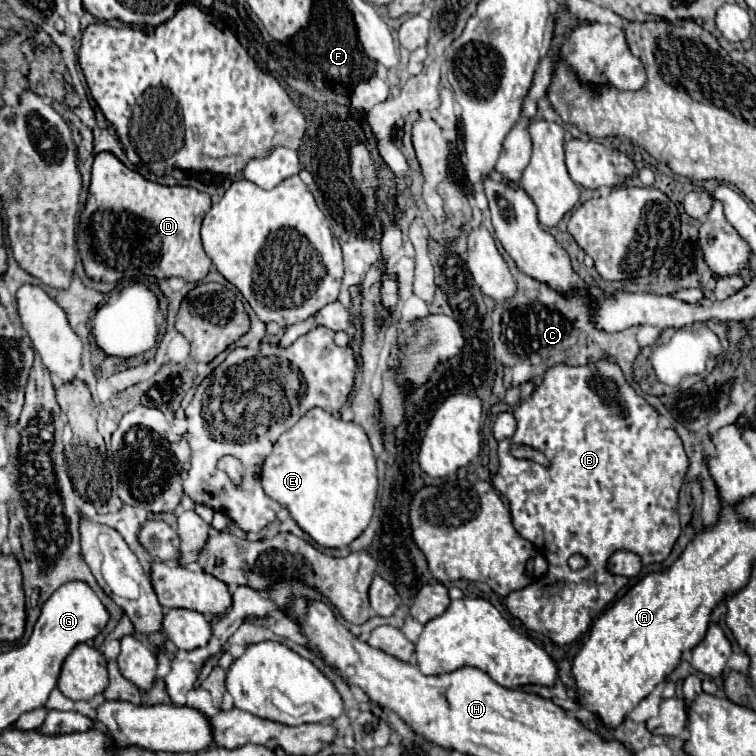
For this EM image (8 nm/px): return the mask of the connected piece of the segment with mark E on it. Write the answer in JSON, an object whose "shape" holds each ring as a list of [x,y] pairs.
{"shape":[[[321,408],[309,410],[291,430],[287,430],[273,446],[273,452],[263,462],[261,484],[269,498],[285,506],[297,526],[307,532],[319,546],[347,548],[363,534],[373,518],[377,500],[377,466],[375,454],[365,430],[353,422],[343,422]]]}

